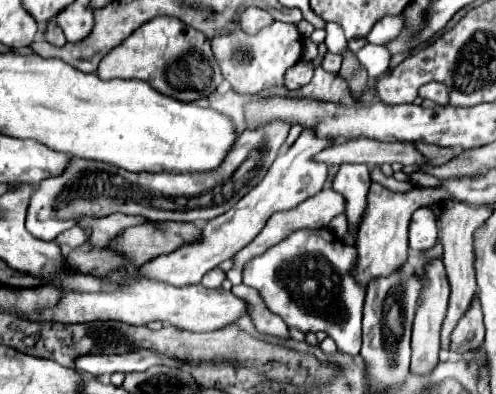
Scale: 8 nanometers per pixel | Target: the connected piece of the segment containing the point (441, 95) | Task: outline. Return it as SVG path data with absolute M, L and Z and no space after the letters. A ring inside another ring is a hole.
M429 82L425 86L419 88L419 96L421 98L429 98L435 104L447 104L447 88L441 82Z

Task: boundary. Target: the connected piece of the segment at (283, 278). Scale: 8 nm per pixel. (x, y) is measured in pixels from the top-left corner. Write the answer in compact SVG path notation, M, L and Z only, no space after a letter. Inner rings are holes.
M303 228L303 230L291 232L285 240L271 246L269 252L265 252L263 256L257 256L251 262L247 262L243 270L243 282L251 288L257 288L267 308L279 314L287 326L295 326L301 332L323 330L335 340L339 350L355 356L359 354L359 348L361 348L361 312L363 312L363 298L365 298L365 292L361 292L361 288L349 276L355 264L355 254L357 254L355 248L337 240L337 236L333 236L329 228L321 228L321 230Z

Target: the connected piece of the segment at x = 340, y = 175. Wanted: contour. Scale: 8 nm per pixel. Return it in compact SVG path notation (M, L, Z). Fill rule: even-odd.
M343 164L333 178L333 190L341 192L347 200L347 220L349 228L357 228L357 222L367 206L367 192L371 186L369 166L365 164Z

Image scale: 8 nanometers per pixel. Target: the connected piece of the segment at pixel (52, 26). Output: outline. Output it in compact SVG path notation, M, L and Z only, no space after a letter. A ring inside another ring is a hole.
M47 22L45 26L45 32L43 32L43 38L55 46L63 46L67 40L65 40L65 34L63 30L55 24L55 22Z

